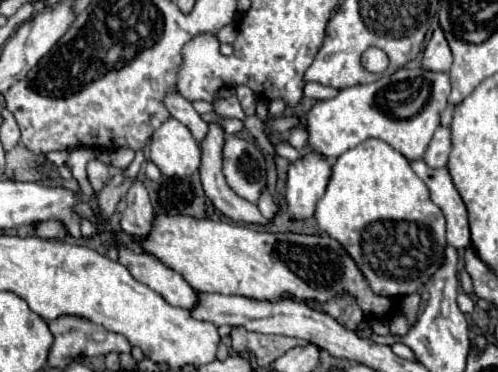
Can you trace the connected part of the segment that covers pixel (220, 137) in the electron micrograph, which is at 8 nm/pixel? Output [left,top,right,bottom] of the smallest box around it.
[201,123,269,225]

